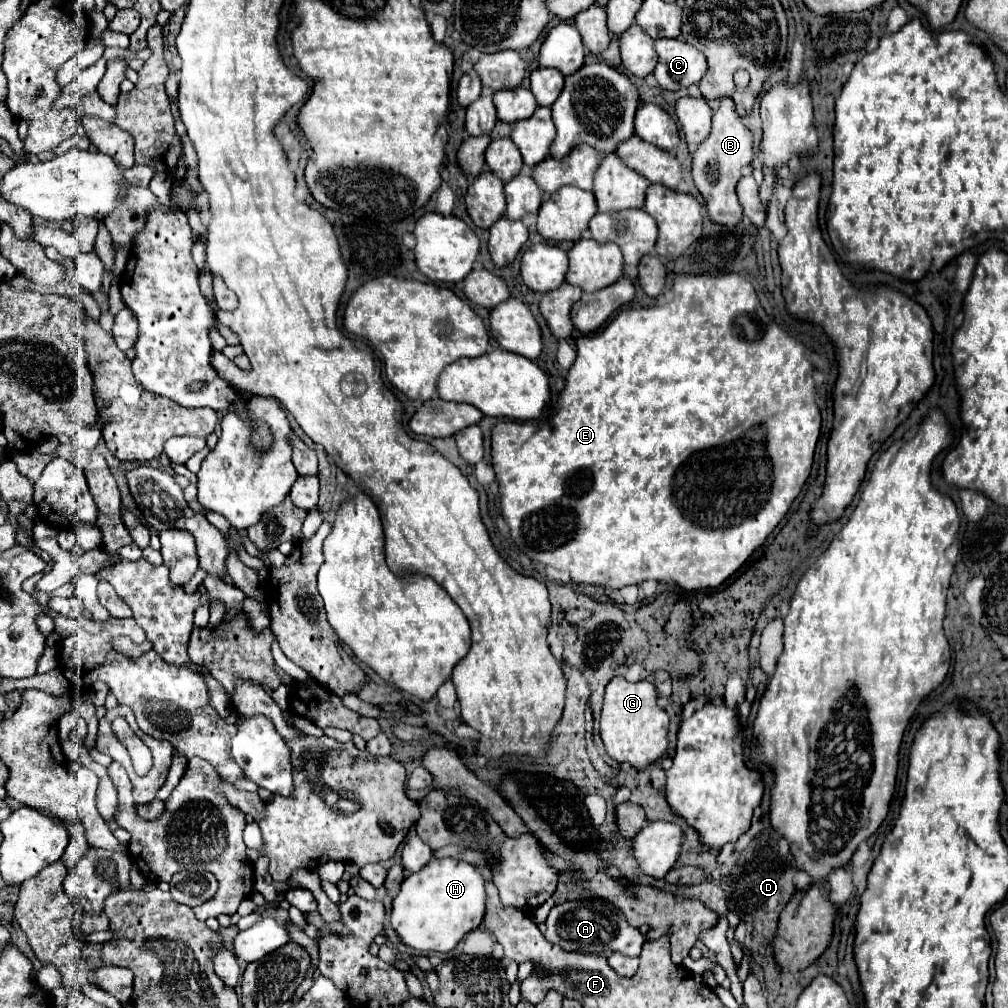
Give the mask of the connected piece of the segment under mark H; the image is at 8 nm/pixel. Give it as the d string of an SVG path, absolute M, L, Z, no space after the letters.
M418 835L406 839L402 849L402 867L410 875L406 875L398 895L392 901L390 923L404 945L418 951L448 953L466 933L476 929L484 919L484 877L476 871L474 865L466 861L430 859L432 849Z

